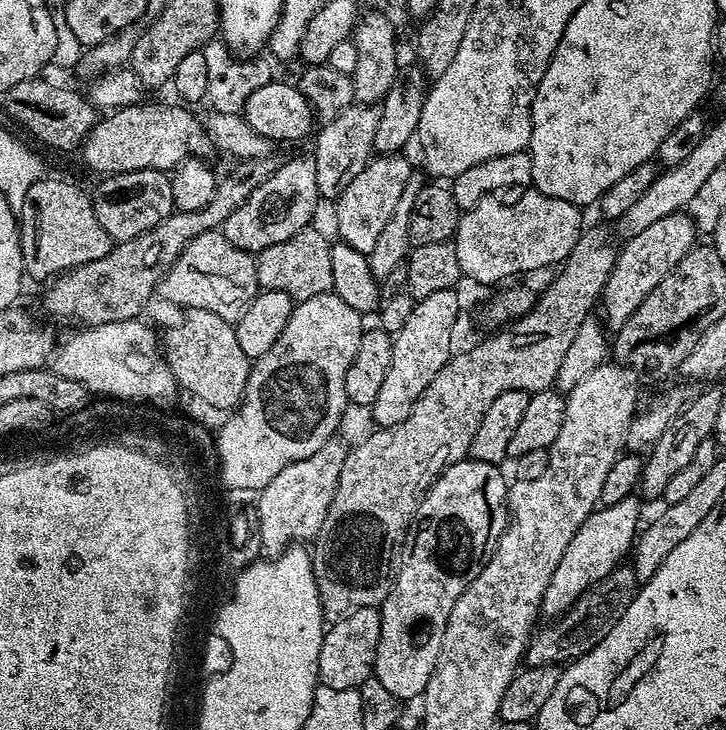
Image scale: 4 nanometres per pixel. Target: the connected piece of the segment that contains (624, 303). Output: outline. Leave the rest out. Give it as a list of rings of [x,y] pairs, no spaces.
[[[687,211],[675,212],[666,218],[658,218],[658,222],[646,226],[638,238],[630,238],[623,241],[622,247],[616,253],[616,264],[612,267],[612,272],[608,276],[608,281],[604,287],[602,297],[602,308],[604,304],[604,316],[602,320],[609,329],[619,330],[623,324],[642,306],[646,294],[686,258],[686,254],[697,243],[698,233],[696,223]]]

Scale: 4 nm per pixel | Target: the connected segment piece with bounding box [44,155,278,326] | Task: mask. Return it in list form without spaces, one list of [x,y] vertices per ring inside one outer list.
[[[275,155],[261,160],[239,161],[229,176],[221,175],[216,182],[214,198],[202,206],[202,210],[189,212],[173,211],[161,224],[154,226],[138,238],[121,240],[102,258],[86,262],[68,272],[61,272],[47,285],[44,292],[44,308],[56,320],[77,320],[80,326],[105,324],[106,322],[126,322],[135,320],[140,311],[157,295],[160,277],[169,264],[180,256],[180,251],[198,234],[223,229],[226,218],[254,194],[254,190],[266,178],[274,174],[278,167]]]

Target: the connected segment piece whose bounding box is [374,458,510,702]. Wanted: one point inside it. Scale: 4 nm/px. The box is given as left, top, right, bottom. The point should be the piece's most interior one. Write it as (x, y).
(458, 524)

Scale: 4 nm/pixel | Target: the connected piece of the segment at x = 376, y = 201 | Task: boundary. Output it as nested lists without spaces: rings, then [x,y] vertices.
[[[380,154],[369,160],[368,164],[341,190],[336,204],[336,228],[340,231],[339,239],[345,244],[354,246],[354,250],[367,254],[374,250],[378,237],[386,222],[390,222],[390,214],[398,207],[398,198],[402,198],[402,190],[406,190],[406,182],[414,174],[412,164],[404,154]]]

